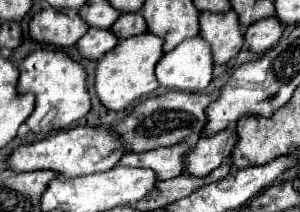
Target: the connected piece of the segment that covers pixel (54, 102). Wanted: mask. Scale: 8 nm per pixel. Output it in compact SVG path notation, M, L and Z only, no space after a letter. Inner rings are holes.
M51 48L35 50L19 64L17 94L35 94L35 110L25 120L25 124L35 134L63 130L83 118L91 108L91 100L85 88L85 70L61 50Z

